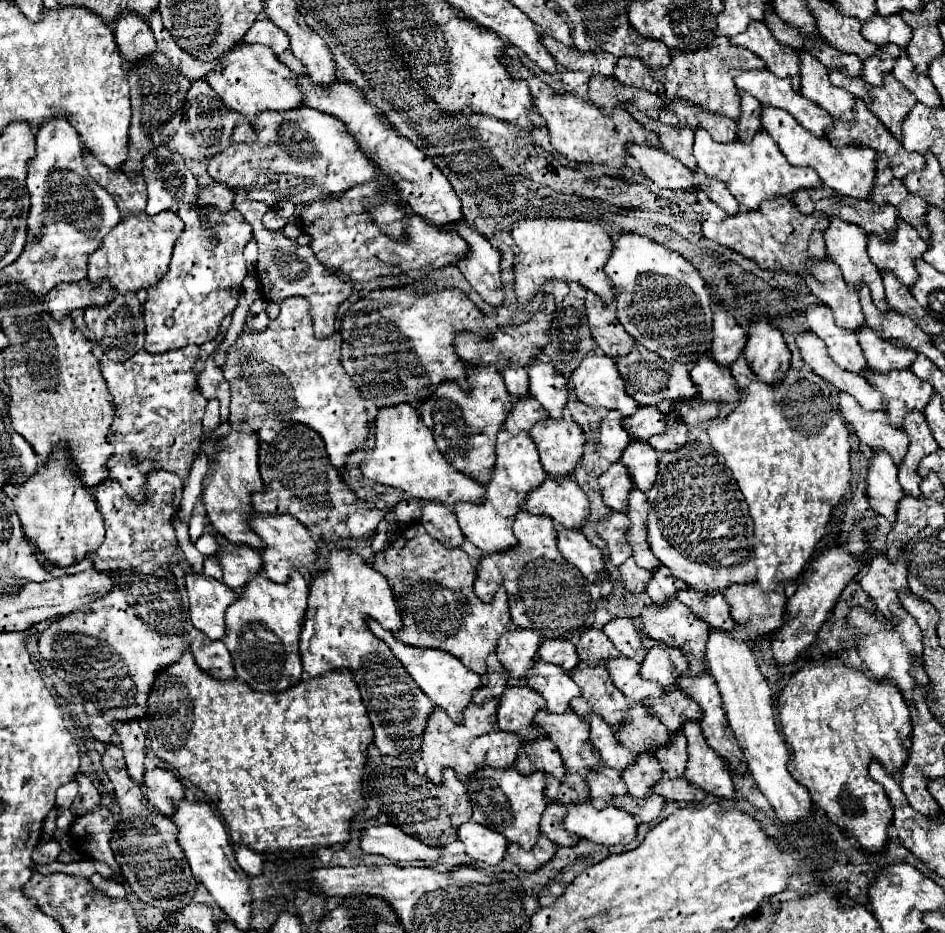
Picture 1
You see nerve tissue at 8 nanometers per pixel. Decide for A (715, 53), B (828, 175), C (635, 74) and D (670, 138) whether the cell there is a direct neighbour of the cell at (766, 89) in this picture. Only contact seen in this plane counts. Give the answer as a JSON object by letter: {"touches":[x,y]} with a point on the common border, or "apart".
{"A":{"touches":[742,71]},"B":{"touches":[795,119]},"C":"apart","D":"apart"}

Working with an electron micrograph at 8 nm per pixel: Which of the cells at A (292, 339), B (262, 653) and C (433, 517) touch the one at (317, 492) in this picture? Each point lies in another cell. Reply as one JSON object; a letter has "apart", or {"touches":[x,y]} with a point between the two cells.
{"A":{"touches":[311,429]},"B":"apart","C":"apart"}

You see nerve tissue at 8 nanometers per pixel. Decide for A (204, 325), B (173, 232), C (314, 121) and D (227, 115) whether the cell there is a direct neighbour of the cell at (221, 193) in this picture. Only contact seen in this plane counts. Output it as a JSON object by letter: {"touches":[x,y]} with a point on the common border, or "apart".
{"A":{"touches":[218,209]},"B":"apart","C":{"touches":[224,183]},"D":{"touches":[207,184]}}

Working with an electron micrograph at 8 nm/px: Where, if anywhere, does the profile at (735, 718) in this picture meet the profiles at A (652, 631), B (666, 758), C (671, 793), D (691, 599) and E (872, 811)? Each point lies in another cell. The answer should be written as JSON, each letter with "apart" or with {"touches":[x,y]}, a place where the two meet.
{"A":{"touches":[704,647]},"B":"apart","C":"apart","D":{"touches":[721,628]},"E":{"touches":[788,769]}}

